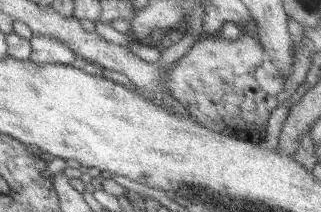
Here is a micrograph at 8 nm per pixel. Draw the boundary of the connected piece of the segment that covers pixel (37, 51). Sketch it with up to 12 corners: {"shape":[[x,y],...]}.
{"shape":[[33,36],[32,64],[72,65],[75,52],[52,36]]}

